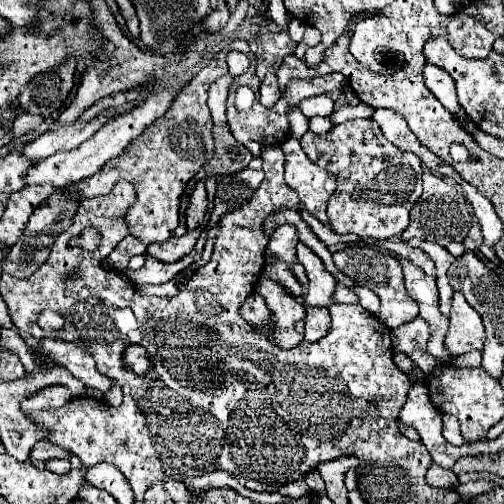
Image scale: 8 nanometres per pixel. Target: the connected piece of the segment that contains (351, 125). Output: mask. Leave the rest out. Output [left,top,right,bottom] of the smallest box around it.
[301,120,423,240]

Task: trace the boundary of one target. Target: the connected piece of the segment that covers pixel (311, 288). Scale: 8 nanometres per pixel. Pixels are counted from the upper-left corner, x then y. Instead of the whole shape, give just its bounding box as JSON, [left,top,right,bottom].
[297,242,337,306]

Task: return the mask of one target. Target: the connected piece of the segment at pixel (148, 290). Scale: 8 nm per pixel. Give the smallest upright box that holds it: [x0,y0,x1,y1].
[137,280,179,296]

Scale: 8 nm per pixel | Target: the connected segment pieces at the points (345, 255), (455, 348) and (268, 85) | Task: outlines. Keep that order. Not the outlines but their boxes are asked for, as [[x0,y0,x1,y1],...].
[[333,244,419,328],[445,292,485,356],[259,73,281,108]]

